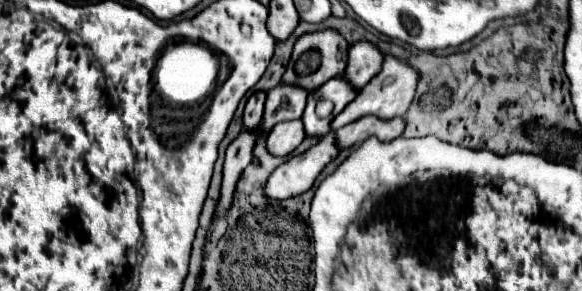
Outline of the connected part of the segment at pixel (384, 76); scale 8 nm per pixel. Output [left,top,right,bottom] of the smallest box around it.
[331,56,419,130]

